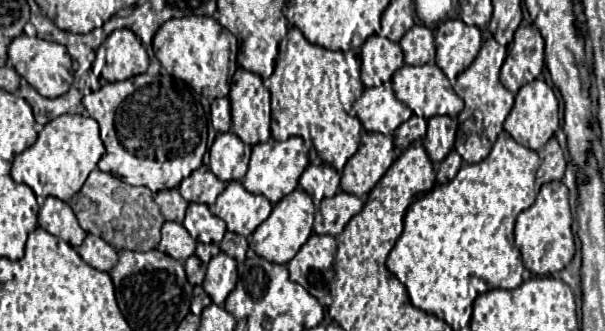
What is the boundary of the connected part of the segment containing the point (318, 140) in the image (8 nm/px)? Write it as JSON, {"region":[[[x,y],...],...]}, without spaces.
{"region":[[[290,28],[287,39],[287,49],[278,56],[272,76],[264,80],[264,85],[272,94],[272,138],[286,140],[288,136],[302,136],[304,143],[310,148],[312,164],[316,166],[328,164],[338,172],[342,172],[348,158],[358,150],[362,134],[360,120],[348,114],[354,100],[360,98],[364,92],[360,79],[360,59],[352,50],[347,52],[326,50],[322,46],[310,44],[298,28]]]}

